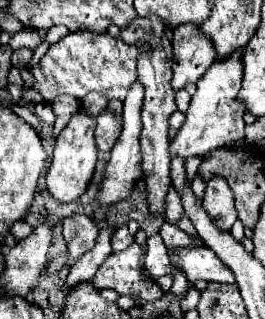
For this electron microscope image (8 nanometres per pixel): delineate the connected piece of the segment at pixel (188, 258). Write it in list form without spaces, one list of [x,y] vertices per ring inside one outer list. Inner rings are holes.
[[[206,246],[190,250],[168,250],[174,268],[182,270],[190,282],[202,278],[206,282],[236,284],[232,270]]]

